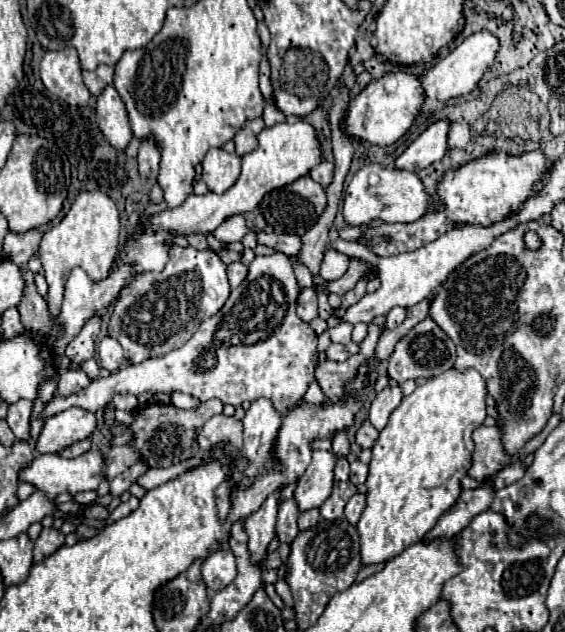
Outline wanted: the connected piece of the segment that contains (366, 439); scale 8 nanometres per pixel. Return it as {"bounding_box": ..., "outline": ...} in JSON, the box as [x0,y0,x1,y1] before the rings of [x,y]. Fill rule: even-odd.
{"bounding_box":[356,419,378,449],"outline":[[[366,419],[358,431],[356,431],[356,443],[362,447],[362,449],[370,449],[374,445],[374,441],[378,439],[378,431],[372,427],[372,423]]]}

